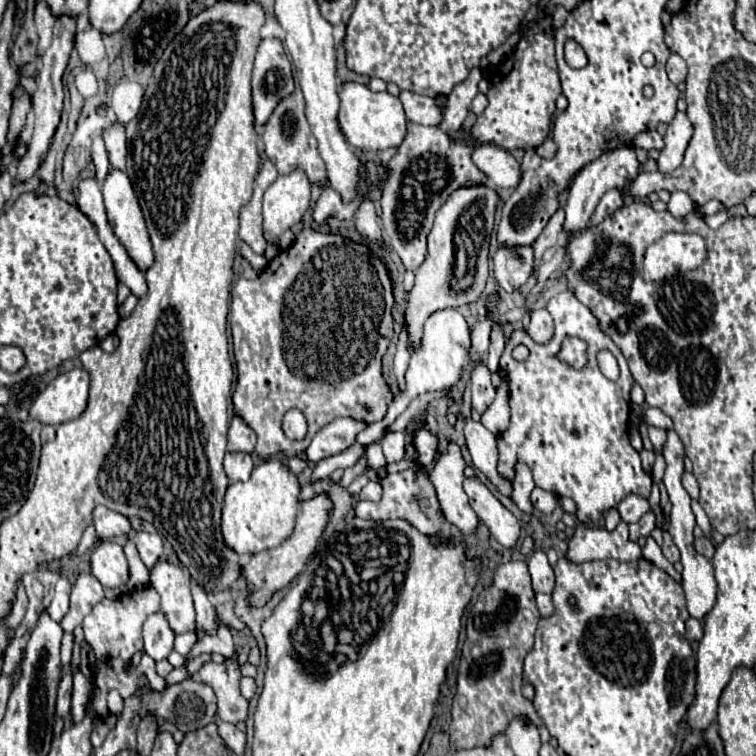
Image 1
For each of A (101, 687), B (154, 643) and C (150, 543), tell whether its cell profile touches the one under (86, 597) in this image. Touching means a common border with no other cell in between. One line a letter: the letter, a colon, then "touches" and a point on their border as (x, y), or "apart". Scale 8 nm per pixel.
A: touches (91, 609)
B: apart
C: apart

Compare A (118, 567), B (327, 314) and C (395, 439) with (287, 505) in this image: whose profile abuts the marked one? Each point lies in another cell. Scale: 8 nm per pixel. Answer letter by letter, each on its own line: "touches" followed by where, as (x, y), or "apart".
A: apart
B: touches (269, 457)
C: apart

